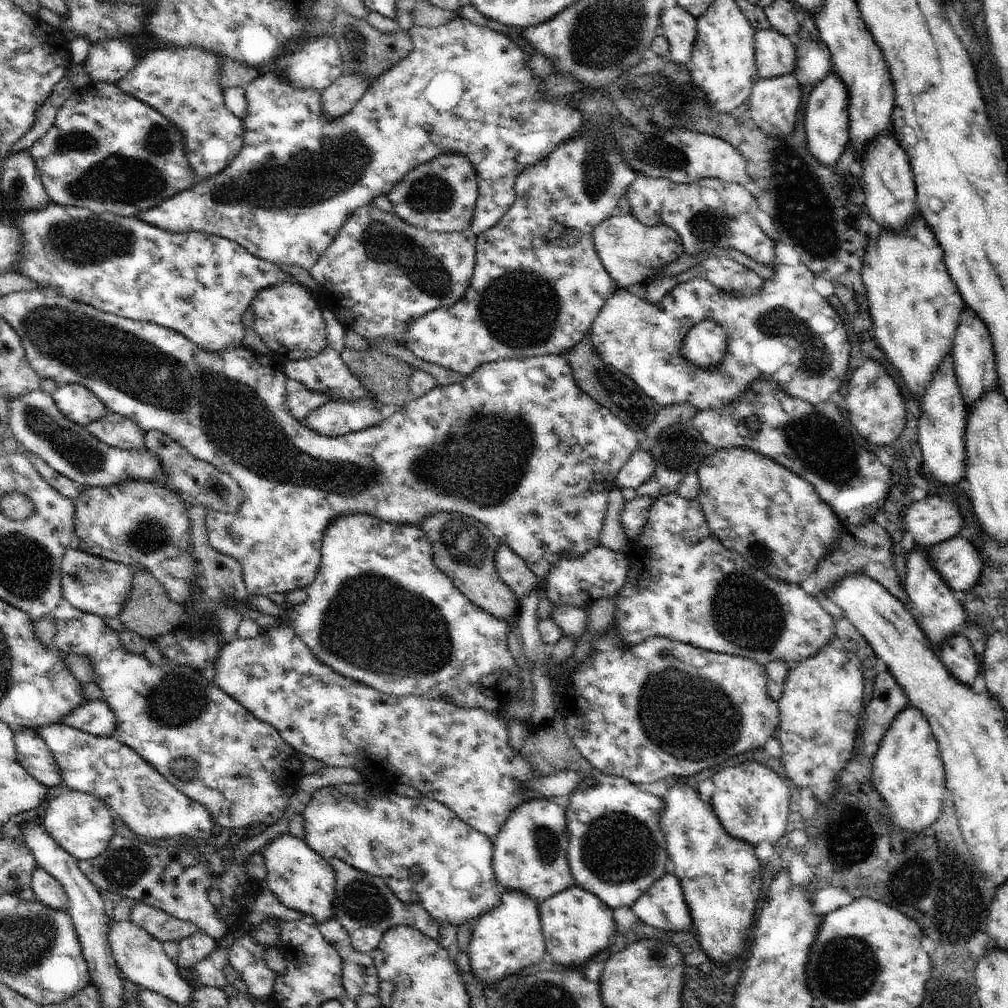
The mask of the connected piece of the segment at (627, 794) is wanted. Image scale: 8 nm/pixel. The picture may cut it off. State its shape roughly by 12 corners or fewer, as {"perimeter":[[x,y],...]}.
{"perimeter":[[593,772],[565,800],[575,884],[611,909],[670,863],[662,798]]}

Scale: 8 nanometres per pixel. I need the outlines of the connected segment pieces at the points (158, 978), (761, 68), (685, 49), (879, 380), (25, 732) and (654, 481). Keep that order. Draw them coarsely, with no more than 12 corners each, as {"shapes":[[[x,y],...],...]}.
{"shapes":[[[132,920],[110,922],[118,968],[141,989],[192,1006],[192,986]],[[756,31],[760,79],[792,75],[796,50],[787,36]],[[680,5],[661,11],[667,58],[688,65],[697,18]],[[874,360],[852,371],[845,415],[892,446],[906,424],[898,384]],[[14,728],[18,762],[47,787],[62,772],[35,728]],[[686,423],[664,428],[651,448],[656,472],[637,496],[677,492],[709,453]]]}

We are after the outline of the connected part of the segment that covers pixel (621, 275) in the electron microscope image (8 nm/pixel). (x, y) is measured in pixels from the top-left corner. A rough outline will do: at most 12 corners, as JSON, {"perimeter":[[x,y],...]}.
{"perimeter":[[631,214],[594,229],[602,266],[624,289],[684,253],[674,228]]}

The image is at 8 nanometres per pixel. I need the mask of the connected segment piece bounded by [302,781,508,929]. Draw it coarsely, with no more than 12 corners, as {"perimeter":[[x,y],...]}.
{"perimeter":[[370,781],[318,789],[303,839],[440,924],[502,904],[494,840]]}

